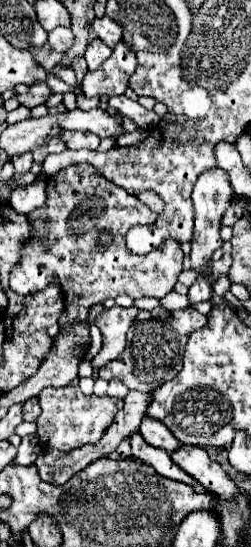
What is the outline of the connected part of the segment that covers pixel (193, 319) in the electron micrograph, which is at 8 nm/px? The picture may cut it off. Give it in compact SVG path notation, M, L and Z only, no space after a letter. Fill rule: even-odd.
M156 307L152 311L138 311L132 327L128 329L126 349L120 353L118 359L100 367L98 375L106 381L110 381L112 377L118 377L128 385L128 389L138 389L144 393L154 391L158 385L162 385L164 381L180 373L186 341L196 329L202 329L206 321L208 317L198 313L196 309L168 311L164 307Z

